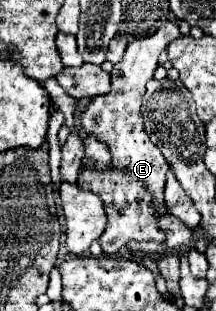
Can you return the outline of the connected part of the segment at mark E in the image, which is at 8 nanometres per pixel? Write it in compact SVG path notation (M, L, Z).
M164 21L164 25L152 33L134 37L122 61L118 61L112 69L112 91L102 97L94 97L80 113L82 129L102 141L112 153L110 169L104 171L82 171L76 185L80 189L96 193L106 209L108 225L100 237L104 255L116 255L128 241L166 241L166 233L158 227L158 219L168 215L168 207L164 203L164 185L168 161L160 153L160 149L150 141L142 123L142 97L146 91L146 83L158 67L158 55L166 49L166 45L180 37L180 29L176 21Z

